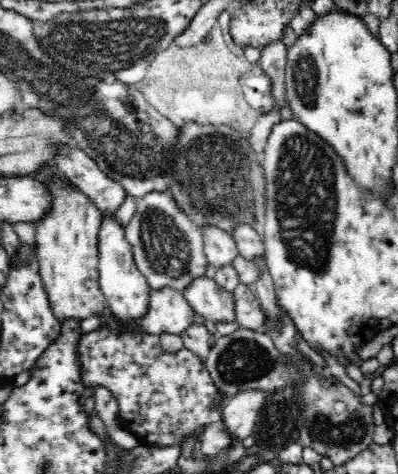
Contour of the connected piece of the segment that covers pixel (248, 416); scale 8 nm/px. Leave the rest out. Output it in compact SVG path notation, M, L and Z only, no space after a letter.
M243 391L225 400L222 406L223 426L235 440L252 436L261 407L271 392Z

